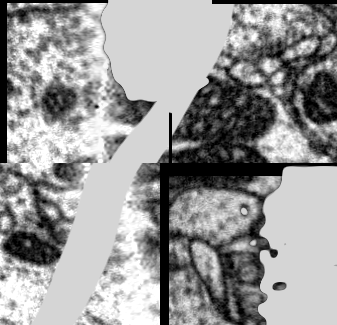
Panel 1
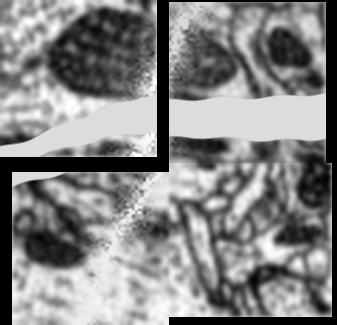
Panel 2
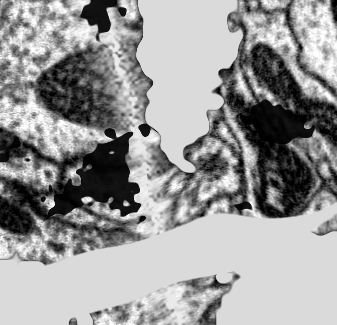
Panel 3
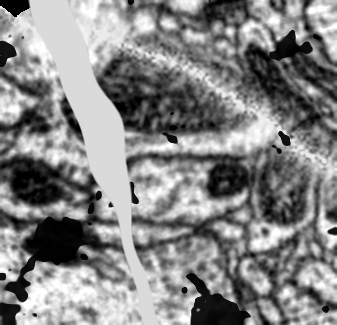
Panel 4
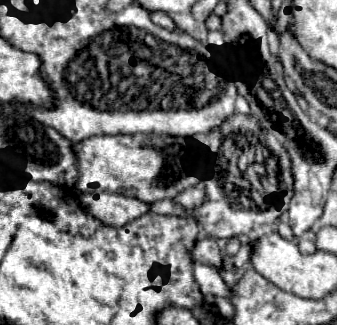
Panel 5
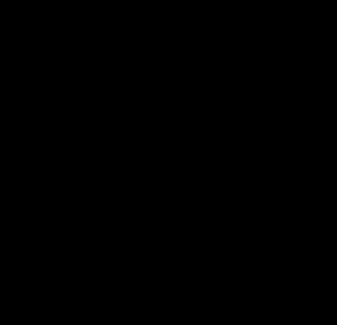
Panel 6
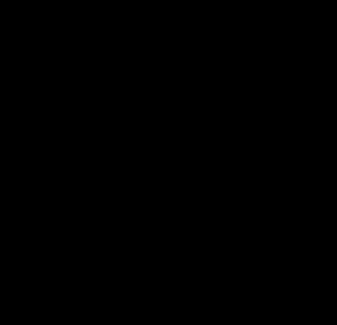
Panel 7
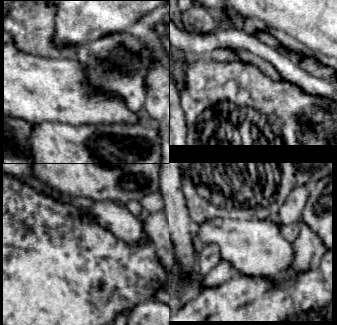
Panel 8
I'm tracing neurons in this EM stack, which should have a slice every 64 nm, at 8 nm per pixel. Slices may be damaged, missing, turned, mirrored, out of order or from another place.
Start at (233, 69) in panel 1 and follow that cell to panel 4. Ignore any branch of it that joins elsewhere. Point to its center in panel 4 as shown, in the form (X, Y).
(225, 46)

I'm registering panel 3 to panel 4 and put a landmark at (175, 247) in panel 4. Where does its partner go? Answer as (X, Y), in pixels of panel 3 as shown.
(107, 236)

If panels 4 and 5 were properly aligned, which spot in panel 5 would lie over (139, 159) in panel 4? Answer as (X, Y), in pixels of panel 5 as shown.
(104, 138)

